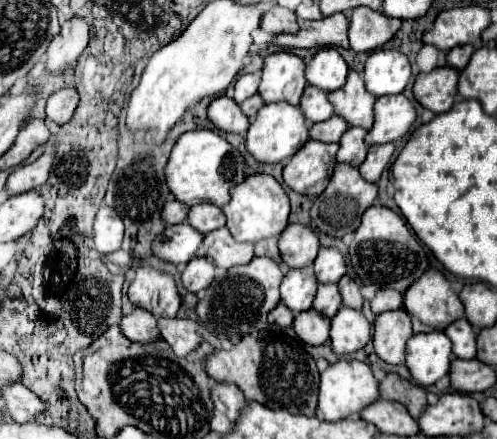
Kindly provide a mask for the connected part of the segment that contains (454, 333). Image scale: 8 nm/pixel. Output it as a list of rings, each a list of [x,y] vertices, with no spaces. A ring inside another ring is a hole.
[[[466,319],[454,321],[452,325],[448,325],[448,329],[444,333],[452,341],[454,357],[460,357],[460,359],[474,359],[476,357],[476,331]]]

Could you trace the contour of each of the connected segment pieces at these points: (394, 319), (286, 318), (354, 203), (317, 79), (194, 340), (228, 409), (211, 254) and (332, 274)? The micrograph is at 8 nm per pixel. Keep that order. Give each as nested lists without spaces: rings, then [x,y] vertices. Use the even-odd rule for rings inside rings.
[[[404,309],[380,313],[374,321],[374,351],[390,365],[404,363],[404,347],[412,337],[412,323]]]
[[[278,303],[276,309],[272,309],[272,313],[268,313],[268,323],[278,325],[278,327],[290,327],[292,321],[294,321],[294,315],[284,303]]]
[[[336,165],[334,173],[330,177],[330,185],[312,203],[312,209],[310,209],[312,223],[310,223],[310,227],[320,229],[322,233],[326,233],[330,237],[344,237],[346,233],[354,233],[356,227],[360,225],[362,213],[372,205],[372,201],[376,197],[378,197],[378,187],[374,183],[364,181],[360,177],[358,167]]]
[[[320,49],[310,63],[306,63],[306,81],[326,93],[340,89],[346,83],[348,65],[336,49]]]
[[[158,319],[158,323],[164,341],[178,357],[186,357],[188,353],[196,351],[204,341],[202,331],[198,331],[190,319]]]
[[[222,383],[214,385],[212,401],[214,401],[214,407],[220,413],[224,413],[232,423],[240,419],[240,409],[246,405],[246,399],[236,385],[222,385]]]
[[[220,227],[220,229],[214,229],[204,235],[200,253],[196,253],[196,255],[212,259],[214,265],[220,269],[230,269],[234,265],[244,265],[244,263],[252,261],[254,245],[234,241],[230,231],[226,227]]]
[[[320,249],[314,261],[314,273],[320,283],[338,283],[346,273],[346,261],[338,249]]]

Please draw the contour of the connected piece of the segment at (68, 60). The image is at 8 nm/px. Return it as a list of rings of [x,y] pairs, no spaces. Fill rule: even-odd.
[[[82,17],[68,19],[60,33],[52,39],[46,51],[46,69],[60,73],[64,67],[74,65],[88,45],[88,23]]]

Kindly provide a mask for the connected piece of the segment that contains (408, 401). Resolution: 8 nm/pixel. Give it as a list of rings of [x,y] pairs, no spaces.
[[[388,373],[386,379],[380,383],[380,395],[382,395],[382,399],[402,403],[414,419],[418,419],[420,413],[428,405],[426,389],[422,389],[416,383],[410,383],[406,379],[398,377],[396,373]]]

